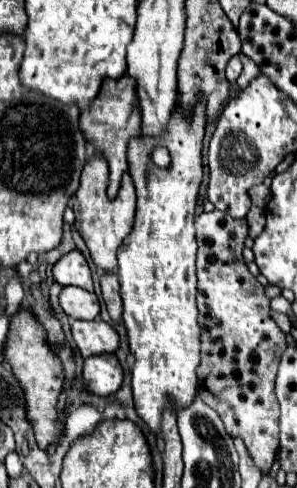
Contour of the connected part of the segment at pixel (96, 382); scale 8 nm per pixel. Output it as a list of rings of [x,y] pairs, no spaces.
[[[93,355],[85,359],[83,379],[91,393],[99,397],[109,397],[117,393],[123,383],[123,369],[117,355]]]

